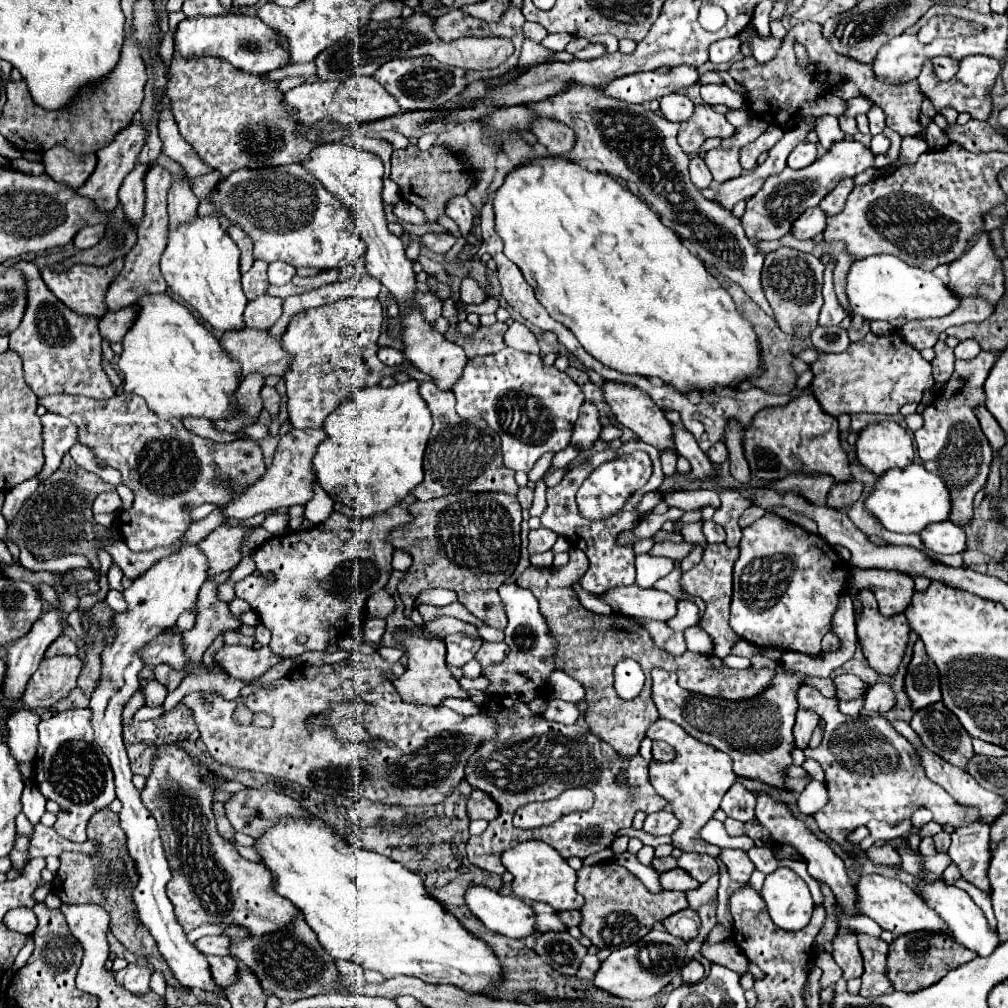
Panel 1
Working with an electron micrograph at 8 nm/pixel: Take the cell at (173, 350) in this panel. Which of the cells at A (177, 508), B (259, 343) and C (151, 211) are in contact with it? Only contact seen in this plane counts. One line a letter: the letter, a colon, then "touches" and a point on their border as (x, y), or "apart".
A: touches (150, 408)
B: touches (231, 357)
C: touches (152, 294)

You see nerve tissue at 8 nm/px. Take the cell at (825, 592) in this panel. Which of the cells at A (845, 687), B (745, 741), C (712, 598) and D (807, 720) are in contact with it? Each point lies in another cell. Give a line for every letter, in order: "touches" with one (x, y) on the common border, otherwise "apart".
A: apart
B: touches (804, 653)
C: touches (731, 597)
D: apart

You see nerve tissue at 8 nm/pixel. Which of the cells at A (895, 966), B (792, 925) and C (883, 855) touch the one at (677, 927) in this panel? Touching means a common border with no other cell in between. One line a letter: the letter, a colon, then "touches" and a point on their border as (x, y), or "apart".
A: apart
B: apart
C: apart

